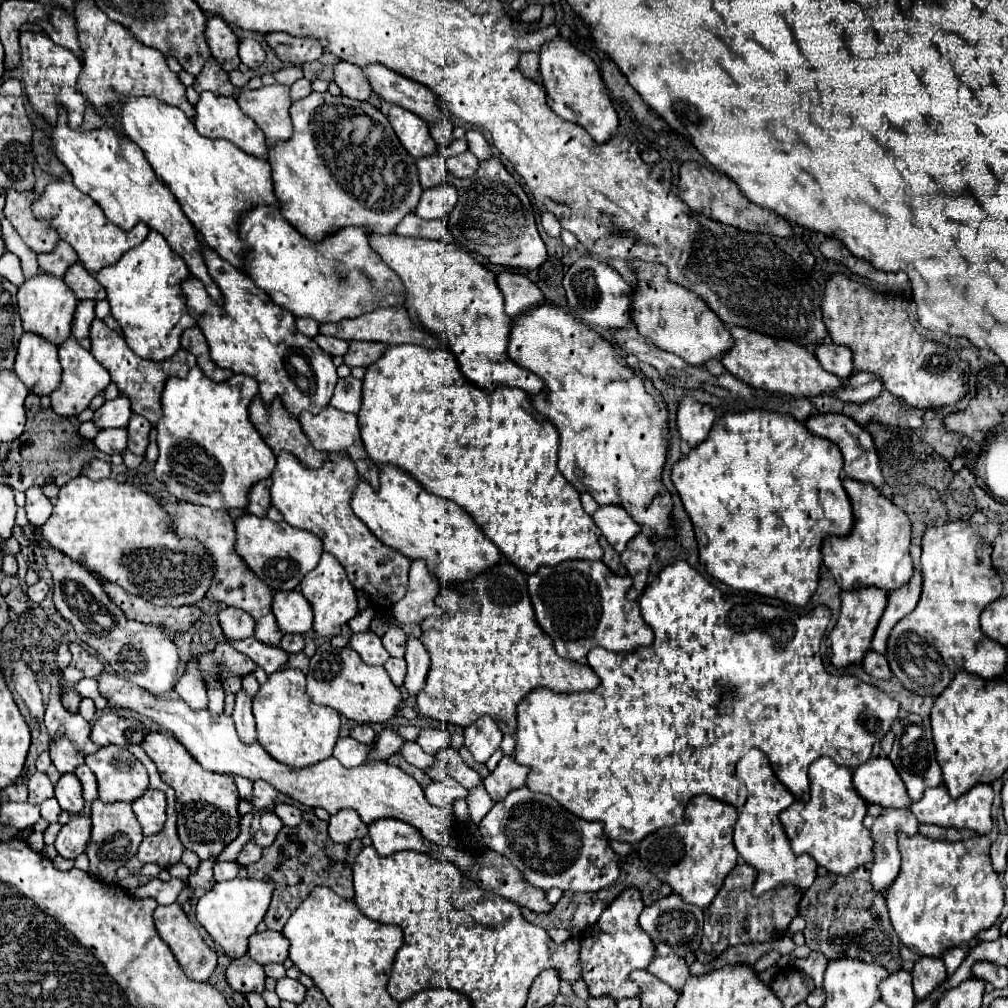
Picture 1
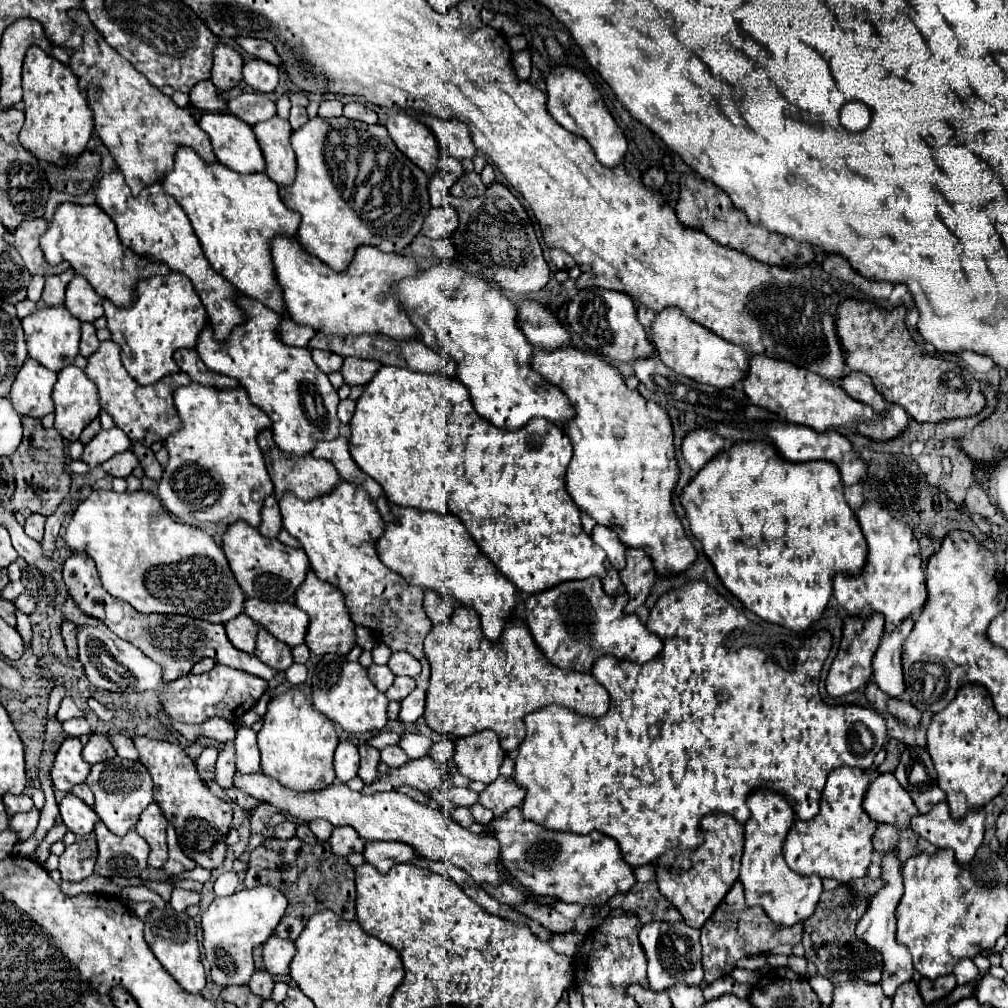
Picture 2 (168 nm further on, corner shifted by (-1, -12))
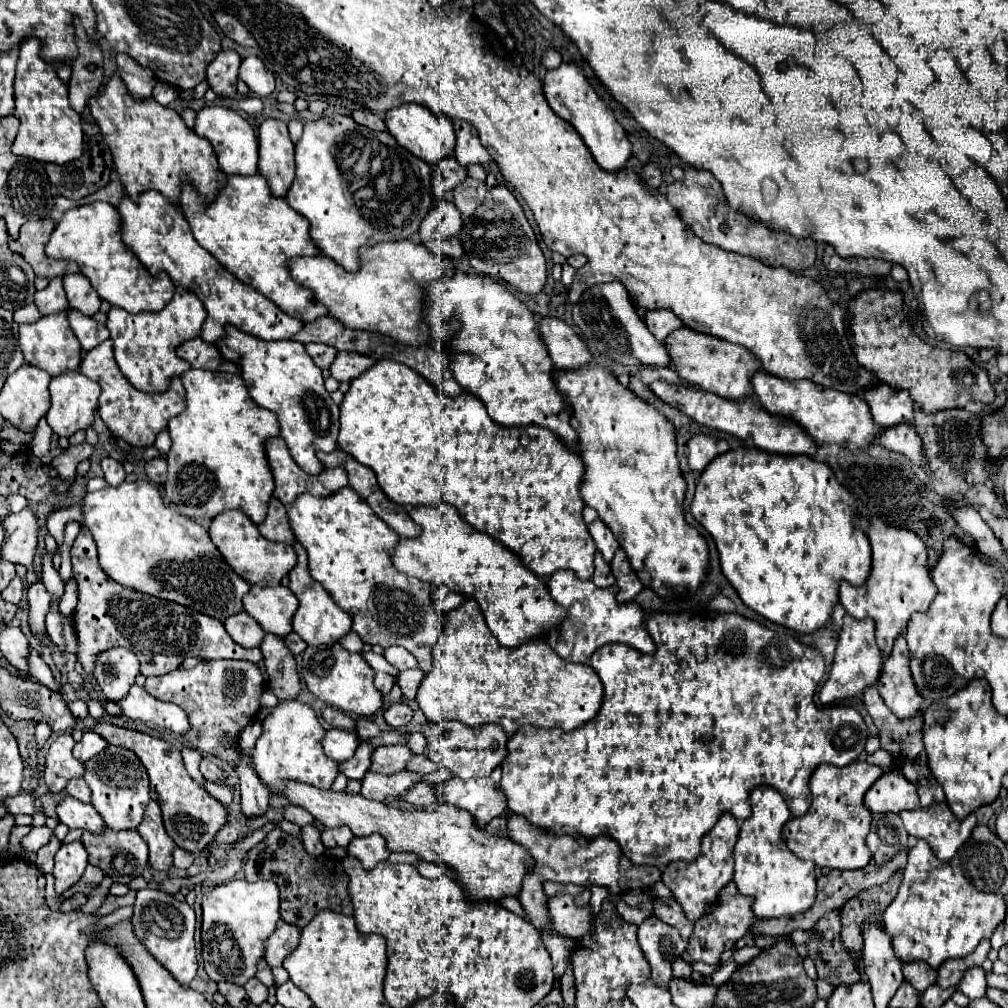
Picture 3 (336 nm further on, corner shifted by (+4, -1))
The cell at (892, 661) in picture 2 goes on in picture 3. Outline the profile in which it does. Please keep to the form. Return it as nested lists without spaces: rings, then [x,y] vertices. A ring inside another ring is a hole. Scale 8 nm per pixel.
[[[903,635],[897,637],[897,641],[893,643],[893,653],[889,653],[889,657],[883,659],[881,677],[877,679],[877,689],[885,705],[901,719],[911,717],[923,701],[917,695],[909,671],[909,651]]]

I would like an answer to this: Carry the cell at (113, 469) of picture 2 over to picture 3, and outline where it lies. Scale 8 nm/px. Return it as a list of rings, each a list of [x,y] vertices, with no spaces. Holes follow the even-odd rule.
[[[105,457],[101,461],[101,467],[103,467],[103,477],[107,479],[109,485],[115,487],[115,485],[119,485],[119,483],[125,481],[125,469],[123,469],[123,465],[119,461],[115,461],[113,457]]]

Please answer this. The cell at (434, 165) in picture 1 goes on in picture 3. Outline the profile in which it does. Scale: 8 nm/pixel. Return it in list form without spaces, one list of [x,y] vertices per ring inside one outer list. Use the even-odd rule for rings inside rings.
[[[445,157],[443,161],[439,161],[437,171],[439,171],[441,181],[443,181],[443,187],[445,187],[447,191],[453,189],[457,183],[461,183],[461,181],[467,177],[465,167],[461,167],[461,175],[459,175],[459,165],[457,165],[455,157]]]

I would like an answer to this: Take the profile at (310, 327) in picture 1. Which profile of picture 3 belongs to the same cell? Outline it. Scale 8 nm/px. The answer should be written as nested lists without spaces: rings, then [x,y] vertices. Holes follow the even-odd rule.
[[[155,189],[141,193],[139,201],[131,201],[127,195],[123,195],[119,199],[117,211],[121,217],[123,243],[137,255],[137,259],[153,275],[157,275],[159,271],[167,271],[177,285],[197,293],[197,297],[203,301],[207,319],[203,323],[201,337],[207,343],[213,343],[213,333],[219,333],[219,329],[223,331],[225,323],[231,323],[237,329],[265,341],[291,339],[303,327],[303,321],[283,313],[281,309],[277,309],[277,305],[273,305],[273,301],[257,293],[253,287],[243,285],[223,265],[219,265],[219,261],[193,239],[185,215]]]

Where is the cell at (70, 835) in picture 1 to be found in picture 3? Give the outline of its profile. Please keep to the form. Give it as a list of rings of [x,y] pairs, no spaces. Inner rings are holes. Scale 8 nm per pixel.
[[[81,841],[61,845],[61,849],[55,855],[55,869],[53,869],[57,893],[63,893],[71,885],[75,885],[85,867],[87,867],[87,853]]]

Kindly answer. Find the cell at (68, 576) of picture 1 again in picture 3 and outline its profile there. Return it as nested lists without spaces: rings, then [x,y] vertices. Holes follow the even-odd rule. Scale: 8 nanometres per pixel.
[[[113,647],[105,653],[97,655],[93,677],[97,679],[101,691],[111,701],[119,701],[129,691],[129,685],[135,683],[139,675],[139,661],[137,655],[129,649]]]

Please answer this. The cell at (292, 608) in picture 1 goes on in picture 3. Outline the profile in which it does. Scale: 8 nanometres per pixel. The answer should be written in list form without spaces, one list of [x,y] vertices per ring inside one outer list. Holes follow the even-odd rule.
[[[253,585],[243,597],[243,609],[261,625],[263,631],[279,637],[289,635],[293,615],[299,607],[297,597],[283,585],[257,587]]]

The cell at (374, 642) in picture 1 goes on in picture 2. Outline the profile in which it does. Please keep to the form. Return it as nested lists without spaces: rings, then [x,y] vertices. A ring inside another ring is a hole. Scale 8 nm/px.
[[[372,664],[372,666],[368,668],[368,676],[370,676],[372,684],[374,684],[380,692],[386,692],[386,690],[392,686],[392,682],[394,682],[394,674],[392,674],[392,670],[390,670],[388,666],[376,666],[376,664]]]

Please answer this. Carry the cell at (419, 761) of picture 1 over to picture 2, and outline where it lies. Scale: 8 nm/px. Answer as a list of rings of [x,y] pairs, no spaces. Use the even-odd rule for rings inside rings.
[[[386,746],[380,752],[382,752],[382,762],[388,764],[390,768],[400,768],[402,764],[408,762],[408,756],[398,746]]]

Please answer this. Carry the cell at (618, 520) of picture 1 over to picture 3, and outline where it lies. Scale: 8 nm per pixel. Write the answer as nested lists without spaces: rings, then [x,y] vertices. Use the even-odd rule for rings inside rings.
[[[595,519],[591,525],[589,525],[589,533],[591,537],[595,539],[595,545],[597,549],[601,551],[603,559],[609,563],[613,559],[613,553],[619,549],[619,543],[617,539],[613,537],[613,533],[609,531],[609,527],[605,527],[605,523],[601,519]]]

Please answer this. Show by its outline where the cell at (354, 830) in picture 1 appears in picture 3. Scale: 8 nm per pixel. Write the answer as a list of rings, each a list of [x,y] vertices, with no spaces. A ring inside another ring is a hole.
[[[341,825],[341,827],[323,827],[323,831],[321,831],[321,841],[327,849],[347,847],[351,843],[351,839],[353,839],[353,833],[345,825]]]

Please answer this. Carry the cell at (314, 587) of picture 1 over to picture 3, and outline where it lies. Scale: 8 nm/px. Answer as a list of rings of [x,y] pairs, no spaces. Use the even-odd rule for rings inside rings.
[[[295,539],[293,549],[297,553],[297,565],[289,573],[289,589],[299,599],[299,609],[293,617],[293,631],[307,643],[307,645],[333,645],[339,639],[343,639],[351,631],[351,617],[345,613],[327,593],[327,589],[313,581],[313,577],[307,571],[307,553],[305,547]]]

